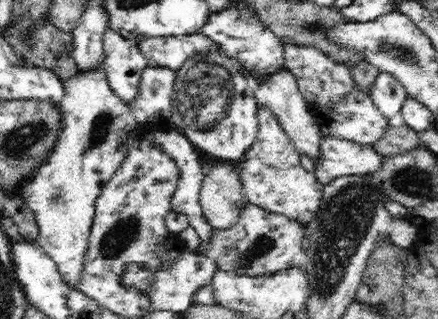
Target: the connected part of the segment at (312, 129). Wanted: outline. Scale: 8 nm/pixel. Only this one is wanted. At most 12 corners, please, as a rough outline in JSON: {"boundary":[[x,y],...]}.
{"boundary":[[288,69],[254,86],[296,150],[316,163],[322,135]]}

